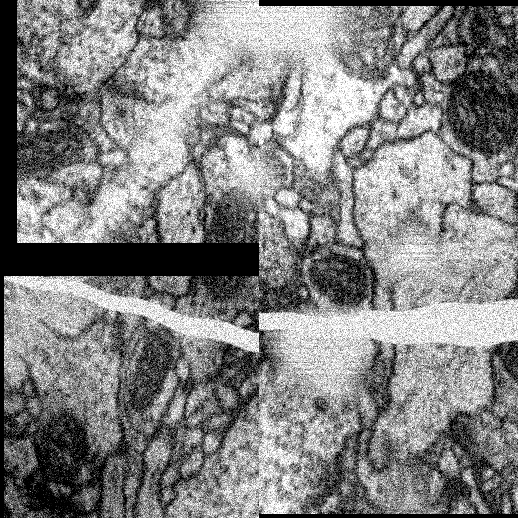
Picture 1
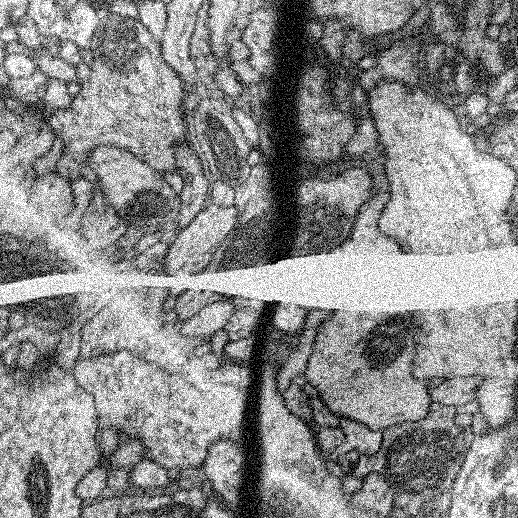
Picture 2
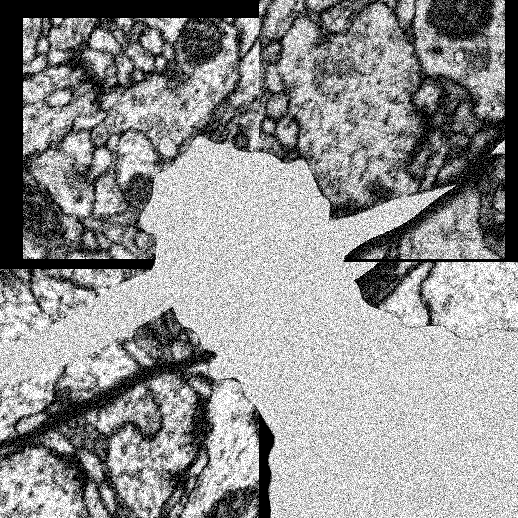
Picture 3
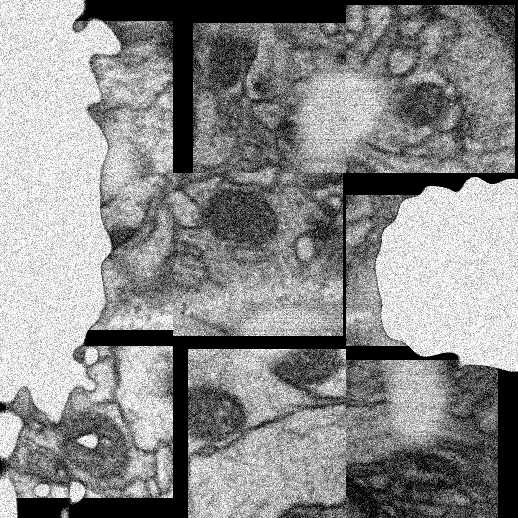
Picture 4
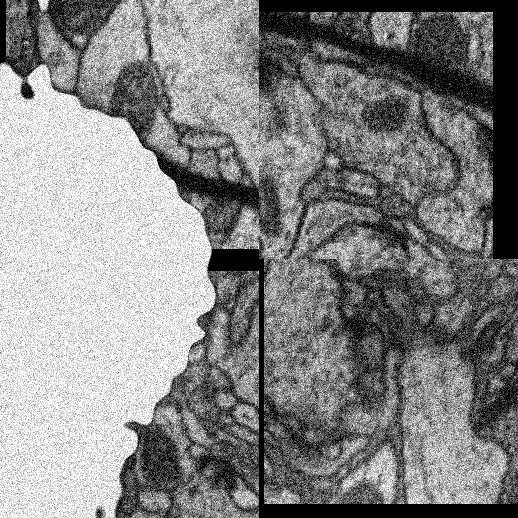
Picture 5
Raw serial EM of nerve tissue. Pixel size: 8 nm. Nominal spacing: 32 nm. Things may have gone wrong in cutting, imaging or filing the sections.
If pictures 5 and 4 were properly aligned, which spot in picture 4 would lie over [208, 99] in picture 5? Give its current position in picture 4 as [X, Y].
[210, 493]

